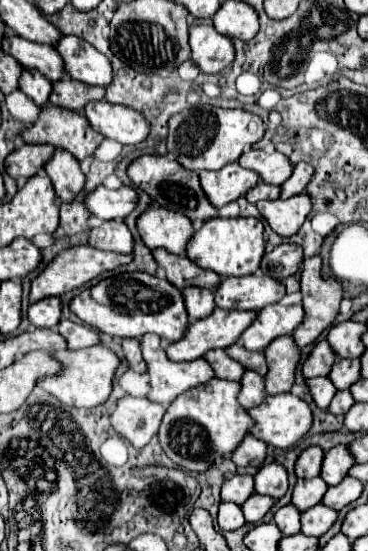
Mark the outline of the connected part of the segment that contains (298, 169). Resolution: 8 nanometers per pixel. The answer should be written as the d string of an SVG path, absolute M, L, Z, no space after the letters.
M304 161L296 163L292 177L282 185L282 195L280 197L282 199L290 199L294 195L304 193L306 187L308 187L308 183L312 181L312 175L314 175L314 169L308 163L304 163Z

